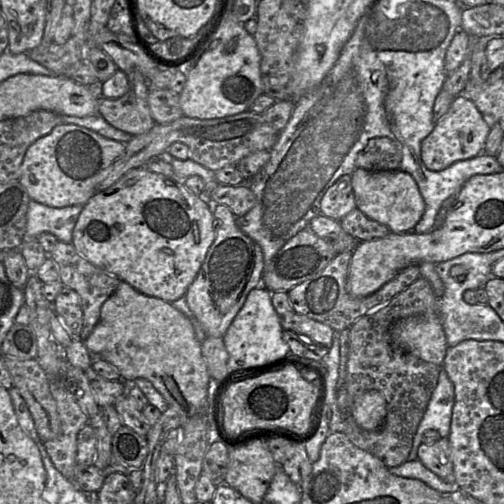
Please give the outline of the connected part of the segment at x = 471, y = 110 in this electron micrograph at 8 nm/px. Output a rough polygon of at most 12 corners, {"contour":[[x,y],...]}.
{"contour":[[456,96],[422,140],[440,171],[483,152],[490,129],[468,96]]}

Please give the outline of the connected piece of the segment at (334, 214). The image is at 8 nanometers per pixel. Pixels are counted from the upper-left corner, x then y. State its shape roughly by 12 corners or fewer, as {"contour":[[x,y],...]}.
{"contour":[[351,175],[338,178],[320,213],[340,221],[356,208]]}

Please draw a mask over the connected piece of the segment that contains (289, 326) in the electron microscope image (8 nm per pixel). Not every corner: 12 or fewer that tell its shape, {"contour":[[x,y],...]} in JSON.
{"contour":[[295,312],[282,316],[283,330],[331,347],[331,327]]}

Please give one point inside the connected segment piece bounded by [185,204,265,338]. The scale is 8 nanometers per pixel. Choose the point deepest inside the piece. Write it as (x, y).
(233, 266)

